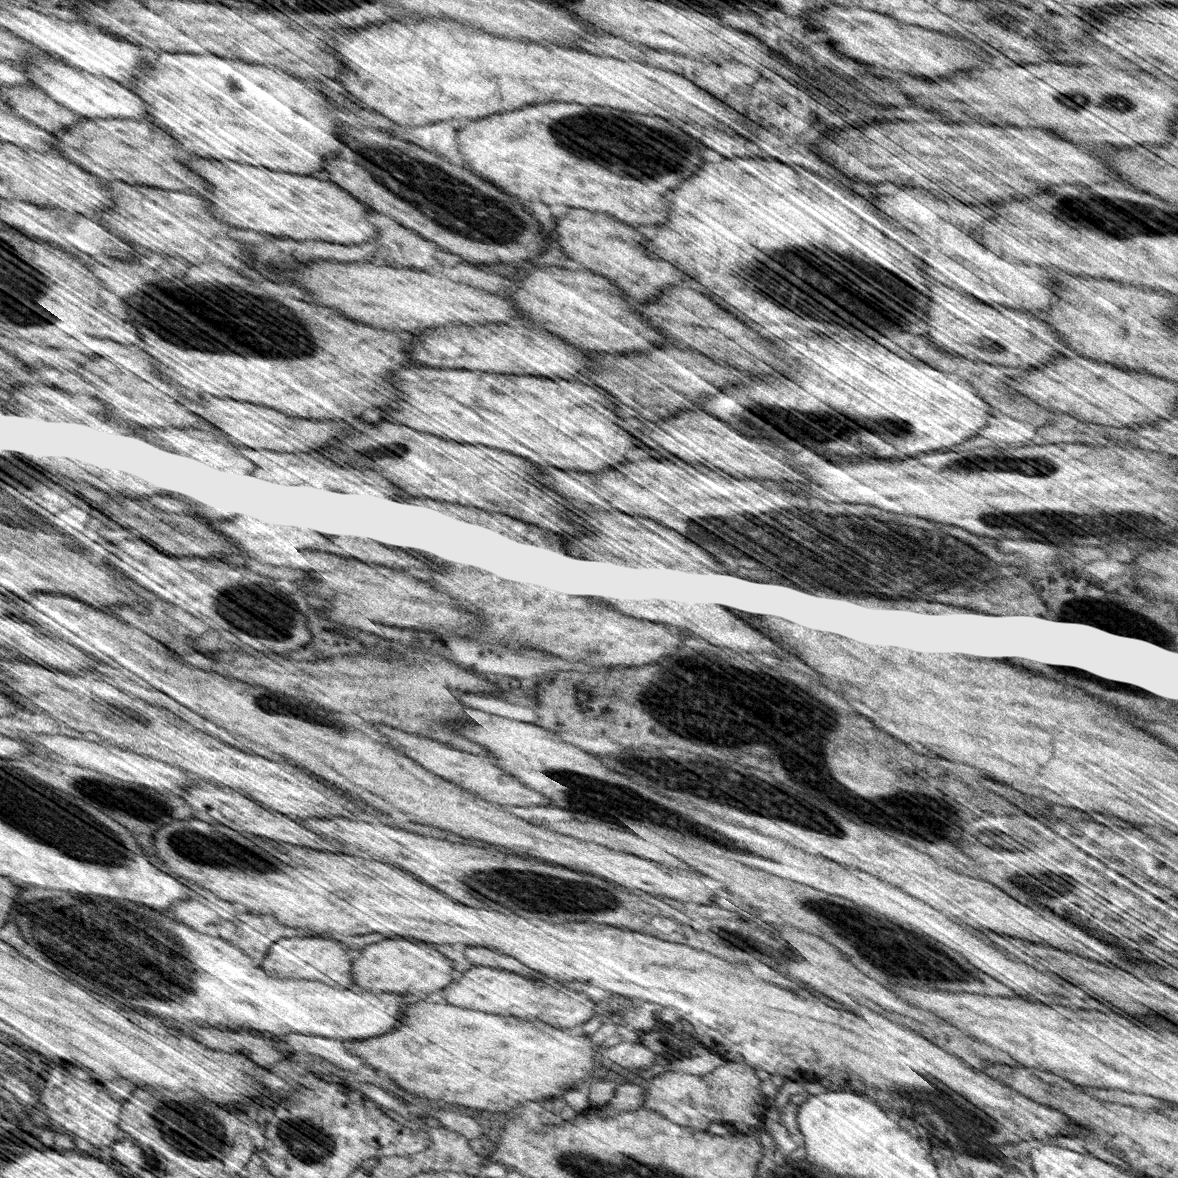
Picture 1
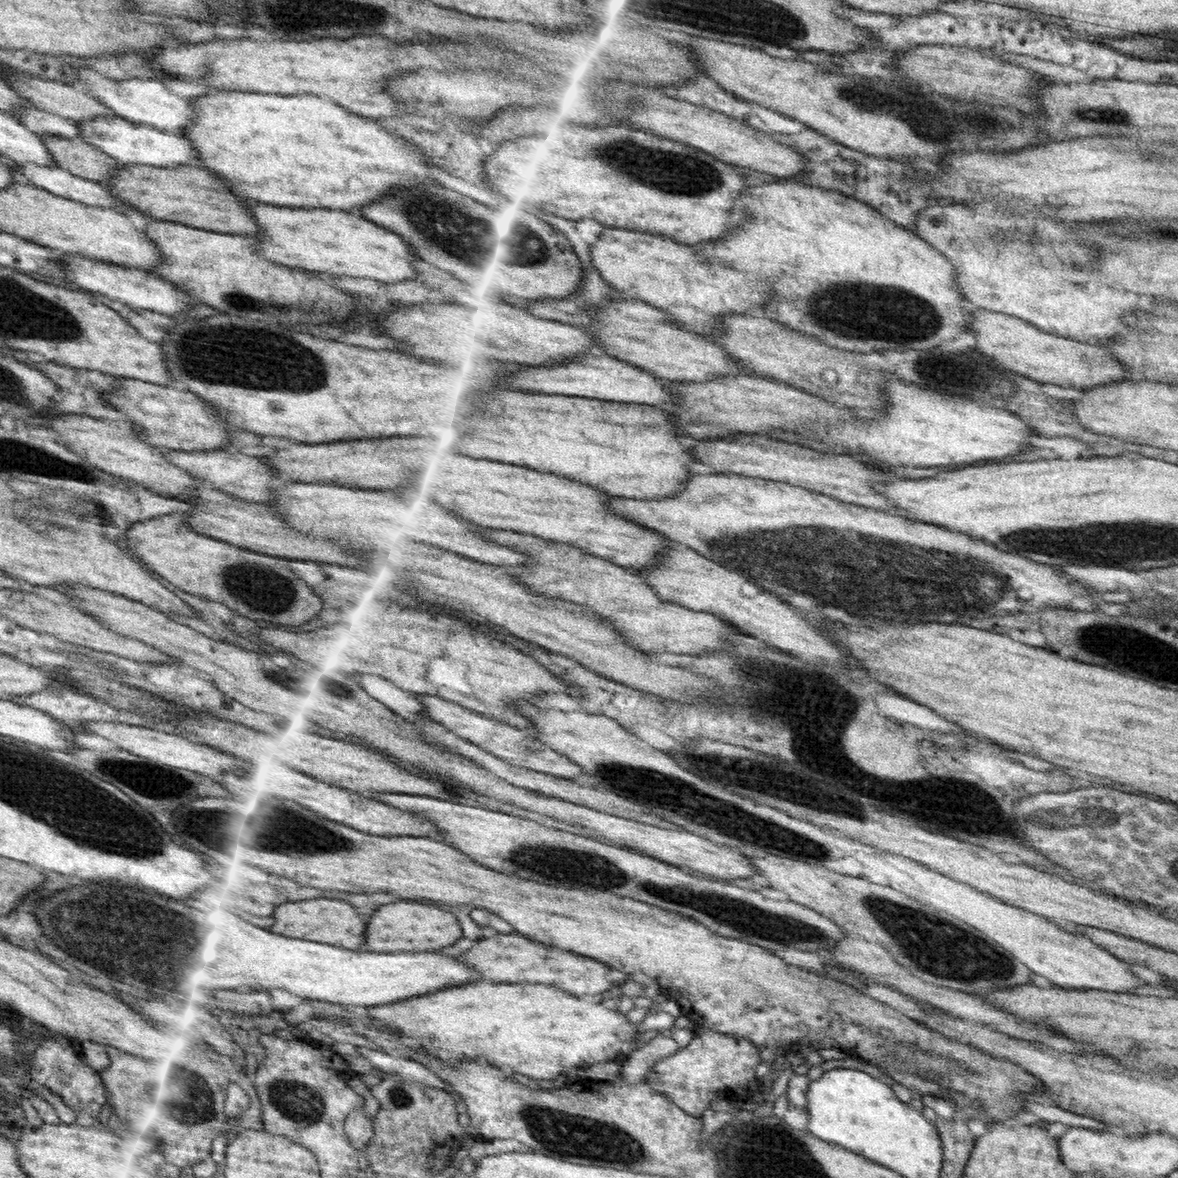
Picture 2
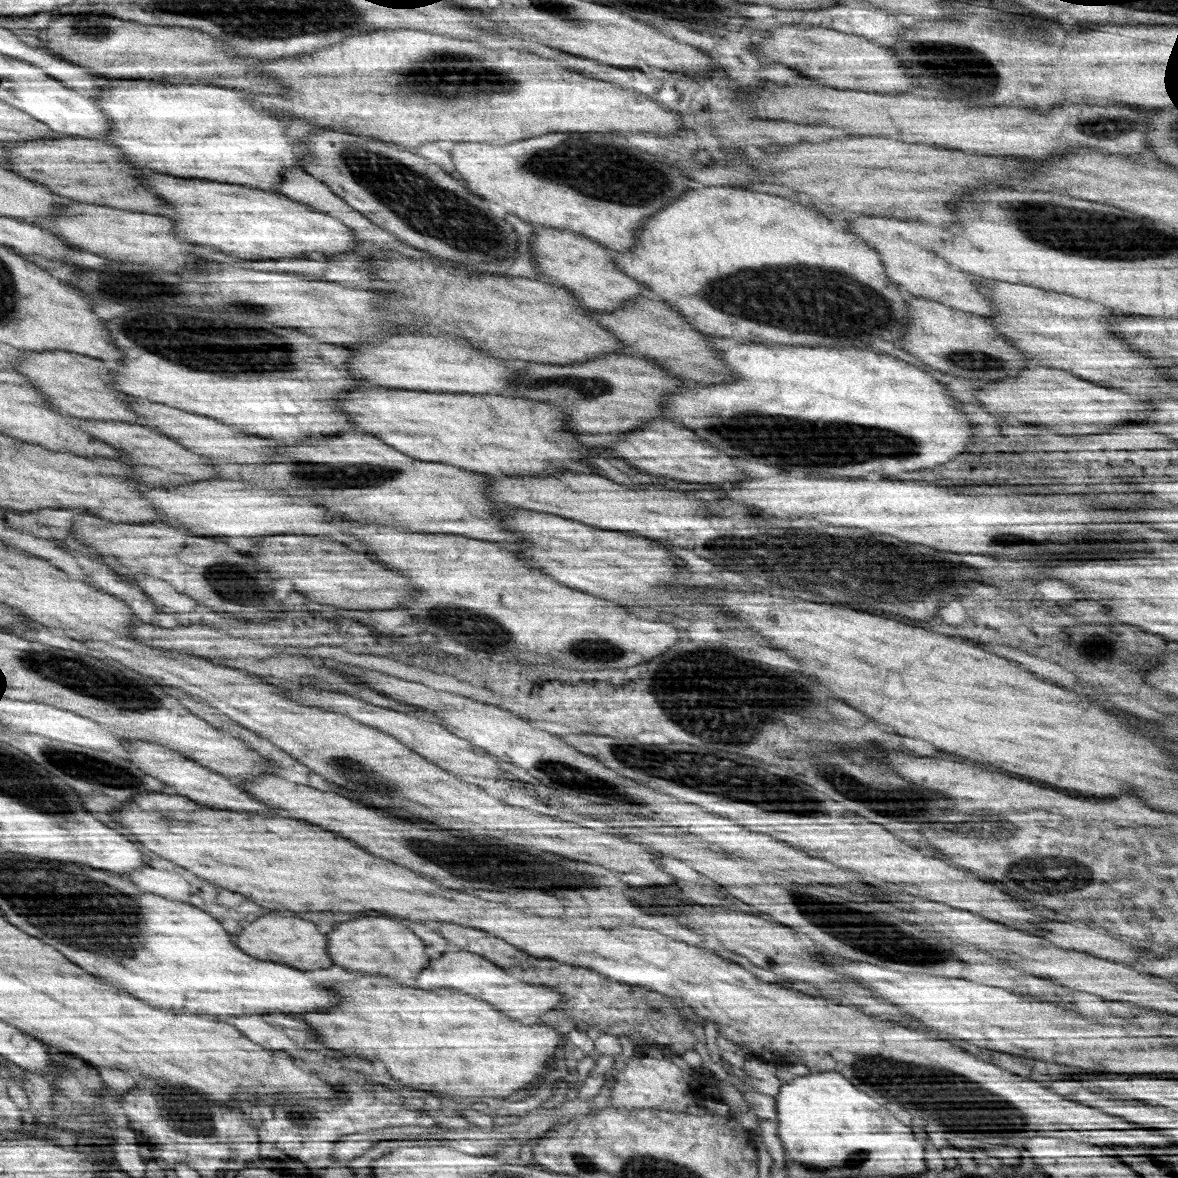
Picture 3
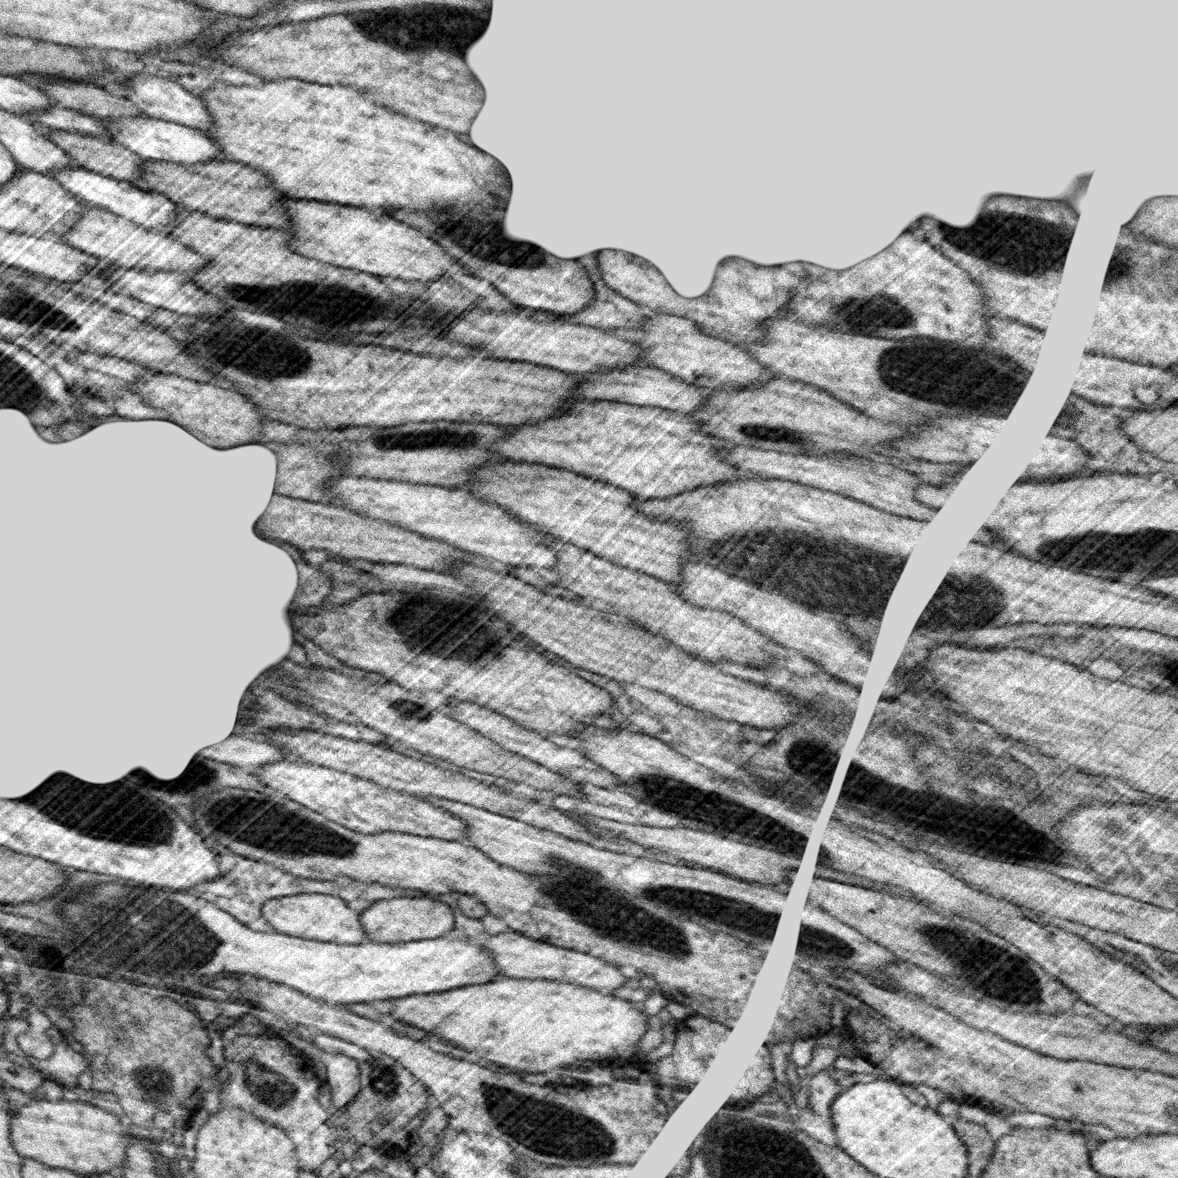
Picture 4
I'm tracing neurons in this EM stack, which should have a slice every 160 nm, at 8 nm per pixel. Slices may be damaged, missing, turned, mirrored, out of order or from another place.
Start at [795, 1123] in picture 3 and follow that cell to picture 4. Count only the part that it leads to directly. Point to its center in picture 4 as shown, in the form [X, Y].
[911, 1146]

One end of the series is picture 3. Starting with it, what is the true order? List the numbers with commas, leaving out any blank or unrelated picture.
3, 1, 2, 4

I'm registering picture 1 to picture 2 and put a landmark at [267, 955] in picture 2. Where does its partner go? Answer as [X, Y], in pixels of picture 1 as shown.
[273, 987]

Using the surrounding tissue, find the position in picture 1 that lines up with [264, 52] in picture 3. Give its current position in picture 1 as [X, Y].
[256, 27]

